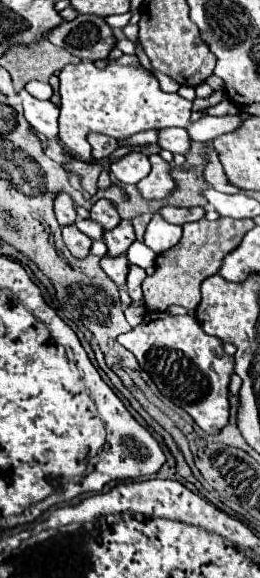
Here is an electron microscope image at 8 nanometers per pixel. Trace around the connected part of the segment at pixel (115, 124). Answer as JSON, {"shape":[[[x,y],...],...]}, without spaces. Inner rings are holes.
{"shape":[[[93,62],[69,64],[59,74],[61,114],[59,114],[59,142],[67,146],[79,160],[93,164],[91,148],[87,142],[89,132],[101,132],[115,140],[127,140],[143,130],[161,130],[169,126],[191,126],[191,102],[179,94],[167,94],[159,88],[155,76],[141,68],[131,66],[105,66],[97,68]]]}

